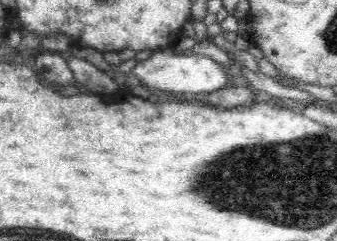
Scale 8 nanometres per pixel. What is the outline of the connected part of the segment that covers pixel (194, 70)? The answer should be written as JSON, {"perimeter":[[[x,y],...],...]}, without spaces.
{"perimeter":[[[176,48],[153,51],[149,59],[141,61],[131,71],[143,85],[153,87],[159,92],[203,94],[227,87],[231,77],[223,67],[202,54],[185,55]]]}

